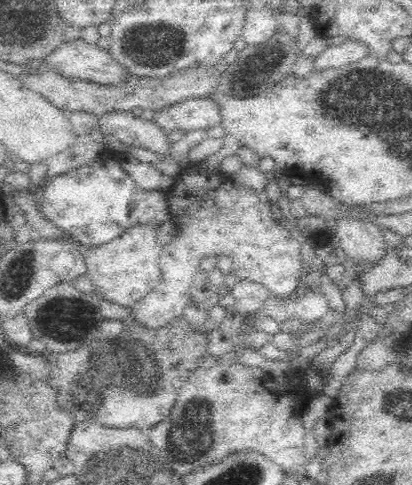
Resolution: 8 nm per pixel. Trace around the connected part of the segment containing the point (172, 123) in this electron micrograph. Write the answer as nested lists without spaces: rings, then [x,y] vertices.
[[[208,96],[186,99],[158,110],[155,113],[155,123],[168,135],[175,137],[175,129],[193,131],[207,129],[219,123],[219,106],[215,105]]]

